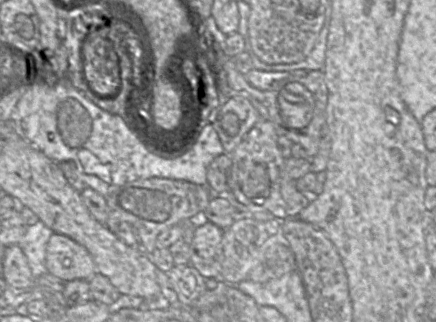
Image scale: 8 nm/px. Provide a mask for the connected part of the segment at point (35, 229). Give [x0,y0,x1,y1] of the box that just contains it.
[18,221,54,278]

